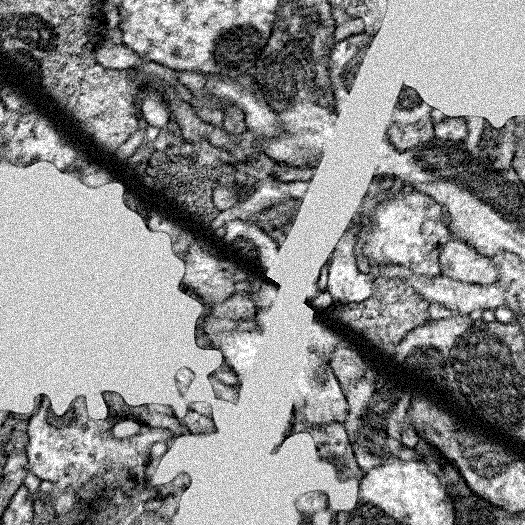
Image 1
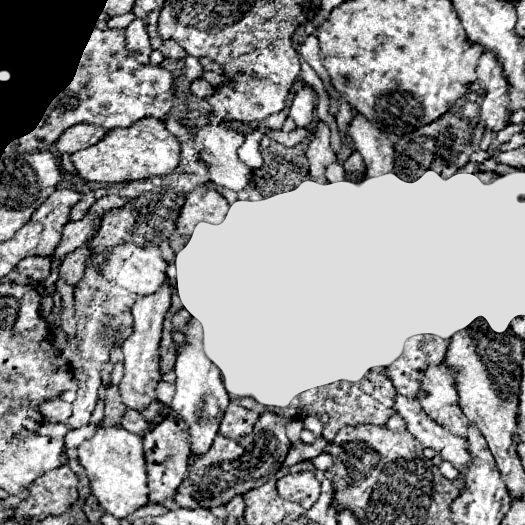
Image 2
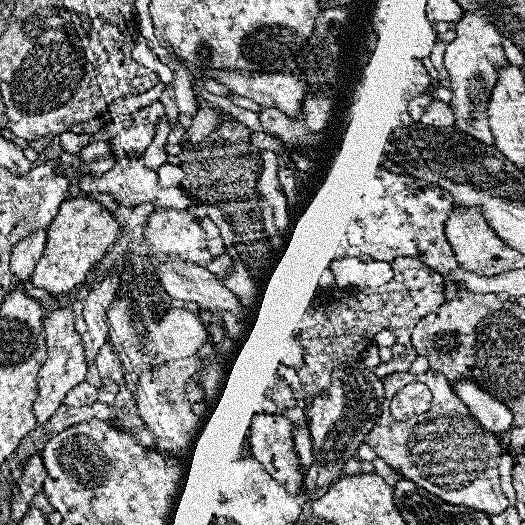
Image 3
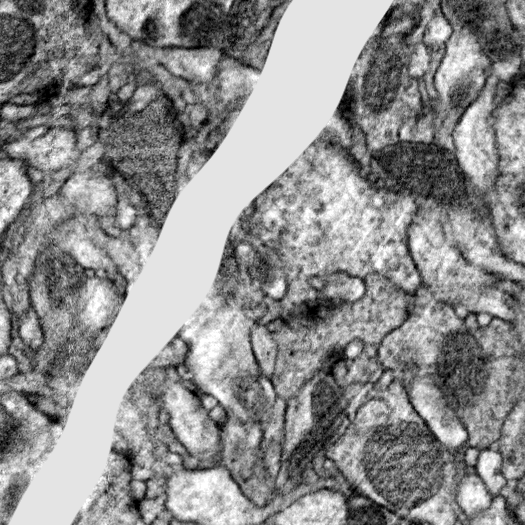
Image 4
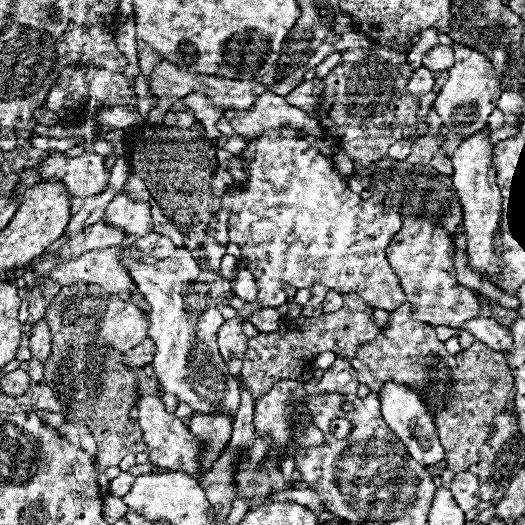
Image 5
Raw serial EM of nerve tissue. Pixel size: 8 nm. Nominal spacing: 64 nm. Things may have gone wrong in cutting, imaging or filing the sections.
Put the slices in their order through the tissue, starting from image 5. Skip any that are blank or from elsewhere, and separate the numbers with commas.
5, 4, 3, 2, 1

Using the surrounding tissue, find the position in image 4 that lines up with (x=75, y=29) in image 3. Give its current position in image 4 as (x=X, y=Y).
(x=29, y=3)

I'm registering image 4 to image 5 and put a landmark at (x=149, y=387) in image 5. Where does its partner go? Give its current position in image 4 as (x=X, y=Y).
(x=181, y=388)

